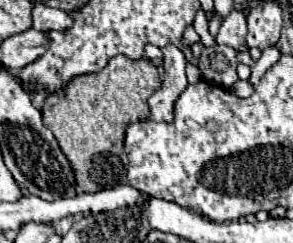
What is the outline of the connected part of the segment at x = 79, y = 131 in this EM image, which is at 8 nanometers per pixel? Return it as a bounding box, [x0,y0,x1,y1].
[41,54,159,192]

